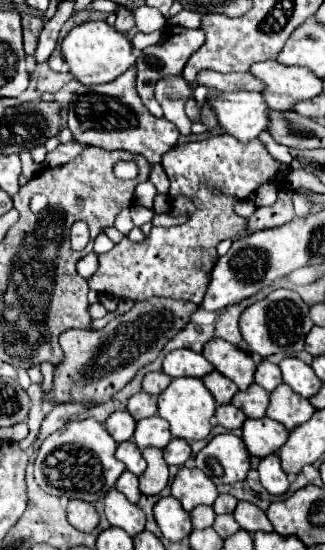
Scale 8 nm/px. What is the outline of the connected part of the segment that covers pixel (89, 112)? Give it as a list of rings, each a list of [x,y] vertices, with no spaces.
[[[126,70],[114,82],[98,86],[80,86],[68,108],[68,128],[72,130],[76,142],[100,146],[104,150],[124,148],[128,152],[142,154],[150,164],[156,164],[160,162],[162,154],[176,146],[180,132],[170,120],[156,118],[144,108],[136,92],[134,80],[136,72]]]

